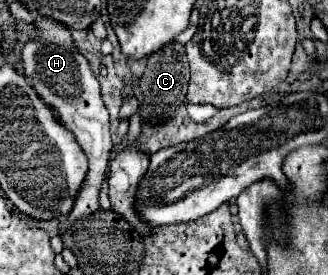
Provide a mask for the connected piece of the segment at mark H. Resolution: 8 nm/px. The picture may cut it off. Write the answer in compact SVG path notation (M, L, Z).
M36 16L34 18L34 34L32 40L28 40L22 48L22 66L24 76L28 84L38 92L38 96L56 110L62 124L76 136L80 148L88 156L88 176L84 180L84 188L80 190L74 210L70 212L66 220L59 223L60 231L69 228L80 216L87 216L96 212L98 206L98 194L100 194L100 182L108 168L108 152L112 148L112 136L108 128L108 110L102 102L100 94L100 82L94 76L90 62L80 54L78 46L74 44L74 38L66 24L60 24L58 20Z

